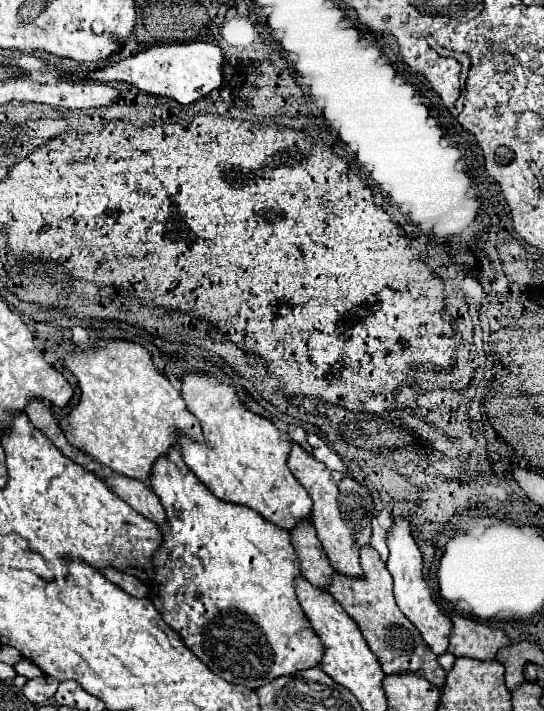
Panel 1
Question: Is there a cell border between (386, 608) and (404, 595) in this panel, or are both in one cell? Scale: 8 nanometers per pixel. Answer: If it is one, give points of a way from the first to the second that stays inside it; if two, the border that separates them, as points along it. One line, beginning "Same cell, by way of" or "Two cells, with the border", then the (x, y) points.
Two cells, with the border (386, 563), (387, 570), (389, 570), (392, 576), (397, 606), (415, 625), (415, 628), (419, 630), (421, 638), (429, 646), (431, 652), (438, 657)

